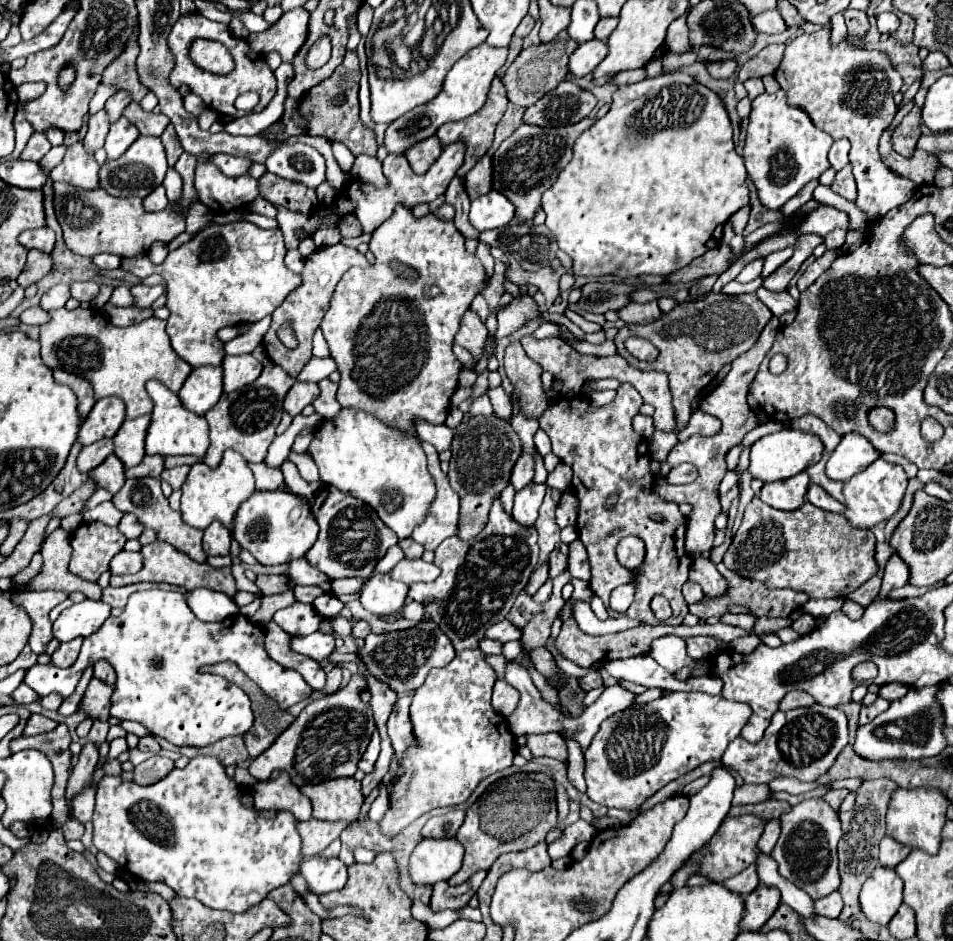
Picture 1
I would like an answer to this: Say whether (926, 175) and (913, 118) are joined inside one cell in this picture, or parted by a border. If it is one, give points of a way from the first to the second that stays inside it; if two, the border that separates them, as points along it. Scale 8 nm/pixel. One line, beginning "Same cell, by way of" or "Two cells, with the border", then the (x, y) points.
Two cells, with the border (892, 131), (891, 144), (892, 149), (895, 149), (896, 153), (899, 153), (902, 157), (910, 158), (914, 151), (917, 150)

